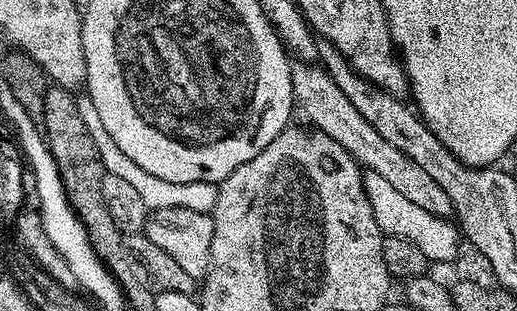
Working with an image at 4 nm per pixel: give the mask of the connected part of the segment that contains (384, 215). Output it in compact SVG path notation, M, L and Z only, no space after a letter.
M364 171L364 188L368 194L368 200L372 202L374 209L374 221L378 221L378 229L384 232L385 236L393 235L409 239L433 264L448 263L460 251L462 235L457 224L451 218L443 219L434 213L426 213L419 205L413 205L409 199L402 197L388 182L378 173Z

